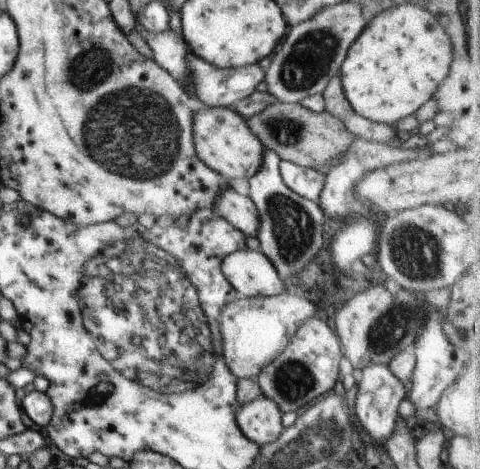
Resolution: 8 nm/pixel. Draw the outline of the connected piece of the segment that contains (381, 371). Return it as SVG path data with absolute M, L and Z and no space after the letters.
M374 364L362 370L362 378L358 379L351 394L351 412L356 414L371 438L378 440L378 444L385 444L395 431L399 418L398 408L407 394L407 386L390 372L388 365Z

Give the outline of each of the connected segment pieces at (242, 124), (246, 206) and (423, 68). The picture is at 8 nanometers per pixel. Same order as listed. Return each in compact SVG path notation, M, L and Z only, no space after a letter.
M222 107L202 108L193 114L195 152L206 166L228 181L242 178L249 180L258 173L266 149L250 132L246 119L232 108Z
M232 188L220 190L213 203L214 212L222 216L245 236L258 236L258 212L249 196L244 196Z
M403 3L368 18L366 27L348 50L340 76L346 99L356 114L371 122L396 126L399 120L423 110L448 76L453 62L452 40L442 20L424 6Z

